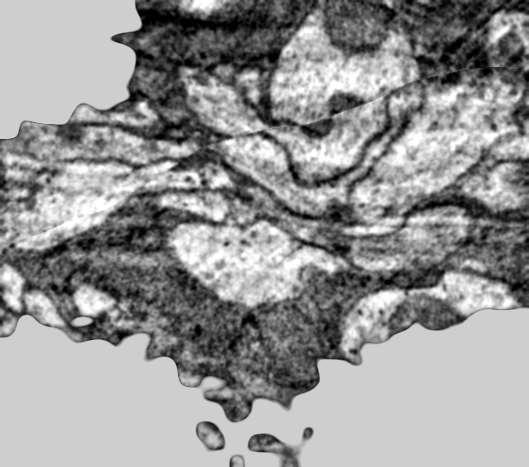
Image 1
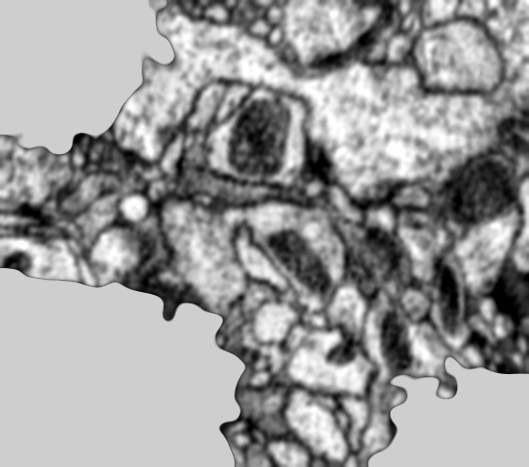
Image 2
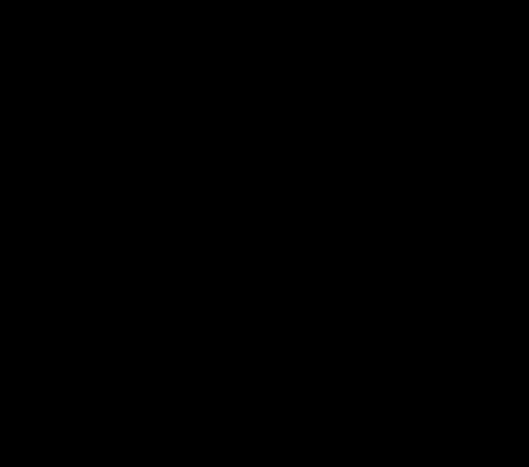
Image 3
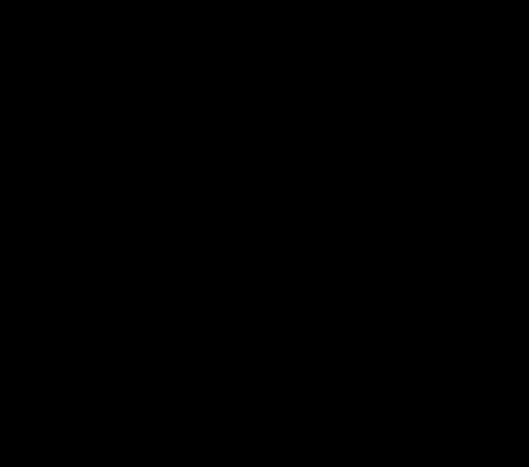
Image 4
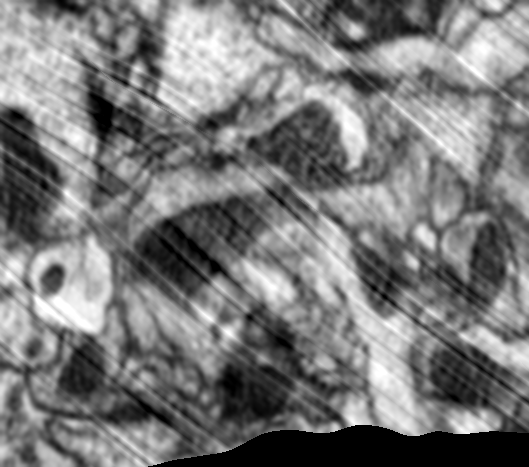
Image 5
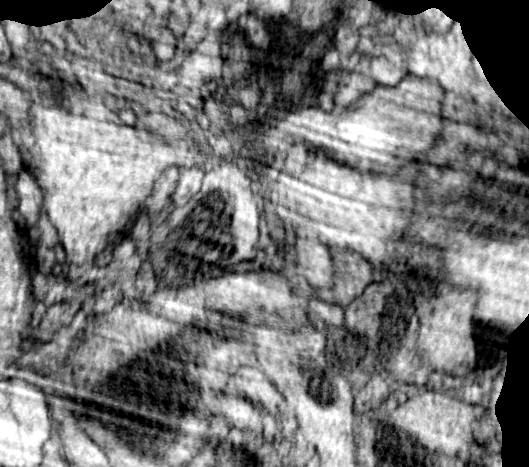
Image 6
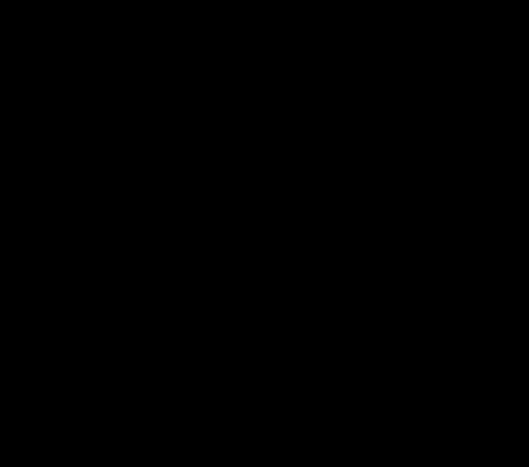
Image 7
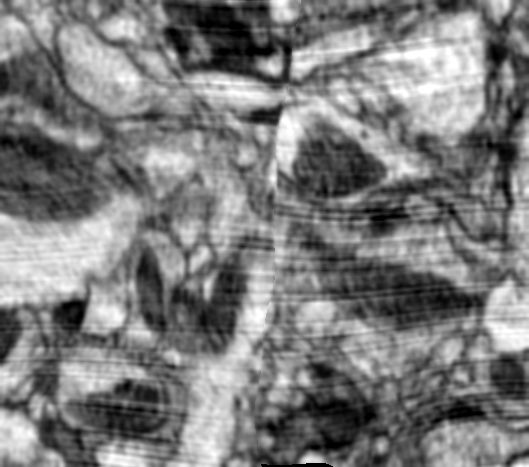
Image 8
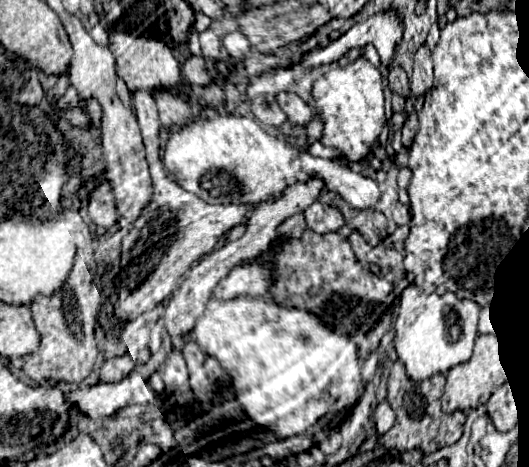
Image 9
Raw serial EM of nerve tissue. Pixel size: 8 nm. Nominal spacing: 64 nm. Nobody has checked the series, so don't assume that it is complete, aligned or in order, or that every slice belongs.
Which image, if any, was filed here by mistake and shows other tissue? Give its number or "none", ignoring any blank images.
1

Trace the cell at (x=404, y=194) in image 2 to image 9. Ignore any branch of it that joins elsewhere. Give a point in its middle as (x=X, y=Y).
(x=102, y=209)

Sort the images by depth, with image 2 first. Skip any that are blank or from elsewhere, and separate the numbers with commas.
2, 6, 5, 8, 9

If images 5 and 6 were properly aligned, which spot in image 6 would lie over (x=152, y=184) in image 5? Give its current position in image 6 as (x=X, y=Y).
(x=87, y=333)

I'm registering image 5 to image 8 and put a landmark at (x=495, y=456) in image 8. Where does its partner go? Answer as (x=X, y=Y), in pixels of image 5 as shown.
(x=96, y=455)

